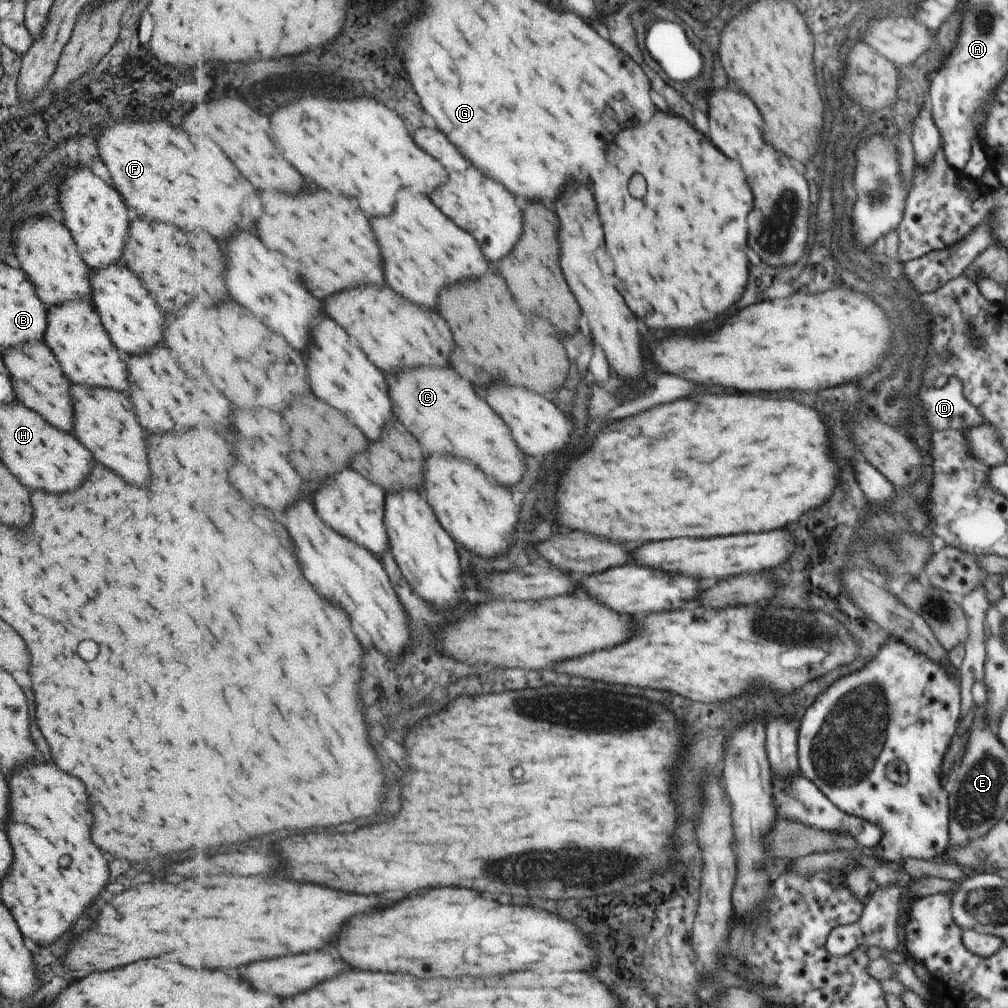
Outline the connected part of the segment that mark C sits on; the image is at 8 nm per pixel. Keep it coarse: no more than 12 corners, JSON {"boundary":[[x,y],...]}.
{"boundary":[[391,374],[394,414],[426,456],[469,458],[503,486],[525,454],[469,380]]}

